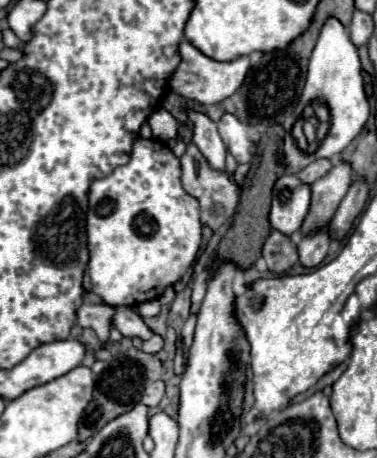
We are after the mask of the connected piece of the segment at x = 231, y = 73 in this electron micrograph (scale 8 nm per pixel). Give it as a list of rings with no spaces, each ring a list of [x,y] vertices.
[[[184,40],[180,44],[180,56],[182,56],[182,62],[170,78],[170,90],[188,98],[188,100],[198,102],[198,104],[206,104],[206,106],[208,104],[218,104],[226,98],[230,98],[242,86],[242,82],[246,78],[246,72],[250,68],[248,56],[240,56],[232,62],[216,62],[216,60],[204,56],[188,40]]]

